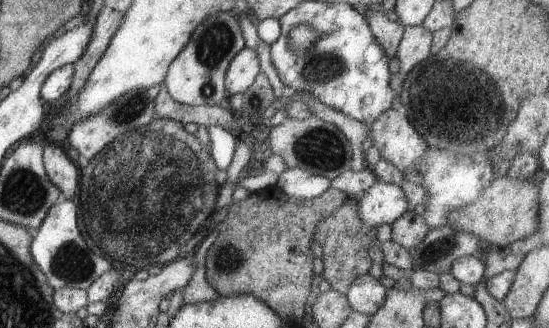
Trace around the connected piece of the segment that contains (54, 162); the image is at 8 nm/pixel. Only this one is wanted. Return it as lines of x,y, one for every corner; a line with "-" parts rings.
47,142
47,145
42,148
42,164
47,178
50,180
51,184
59,190
60,197
62,199
72,198
73,194
75,194
75,190
77,190
77,178
79,178
77,175
77,168
74,162
69,160
67,154
65,154
57,143

